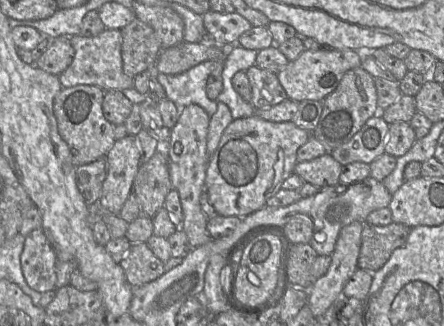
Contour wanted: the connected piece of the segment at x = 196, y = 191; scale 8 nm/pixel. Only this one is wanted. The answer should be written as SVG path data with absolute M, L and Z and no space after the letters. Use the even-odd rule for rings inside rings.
M195 104L180 110L176 125L170 130L168 169L172 183L180 198L183 221L180 224L187 235L191 248L208 243L211 237L207 231L208 217L202 211L200 197L205 191L205 180L210 156L207 151L207 134L211 117Z

